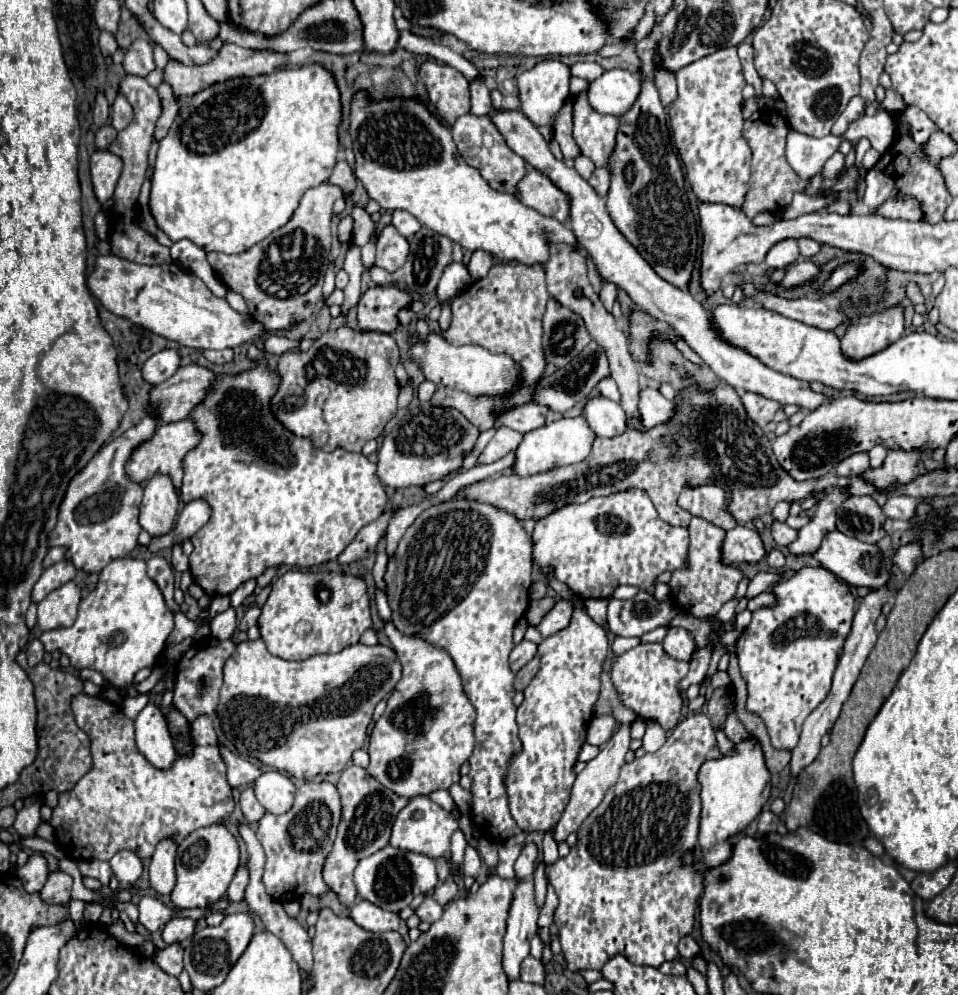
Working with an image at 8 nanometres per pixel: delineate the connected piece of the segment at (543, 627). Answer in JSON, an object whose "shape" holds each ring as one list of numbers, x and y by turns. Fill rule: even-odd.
{"shape":[[563,598,557,600,553,610,541,620,537,630,547,638,547,636,567,628,567,624,571,624,571,612,575,612,575,604,571,600,563,600]]}

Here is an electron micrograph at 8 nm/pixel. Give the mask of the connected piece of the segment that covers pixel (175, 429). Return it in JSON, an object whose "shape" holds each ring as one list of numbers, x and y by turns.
{"shape":[[191,418,187,420,179,420,175,424,159,424,155,436,141,444,133,456,129,458,127,462,127,474,135,480,135,482,141,482,141,480,147,480,151,476,155,476,155,472,159,474,165,474,165,476,171,476,175,488,181,488,181,478,183,478,183,456,193,450,197,444,199,444,201,436,199,436,199,430,195,428,195,422]]}

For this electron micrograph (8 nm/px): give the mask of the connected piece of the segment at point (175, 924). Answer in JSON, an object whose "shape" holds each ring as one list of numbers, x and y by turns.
{"shape":[[175,918,175,920,171,920,163,928,163,940,165,940,165,944,175,944,175,942,187,940,193,934,195,924,197,922,189,920,189,918]]}

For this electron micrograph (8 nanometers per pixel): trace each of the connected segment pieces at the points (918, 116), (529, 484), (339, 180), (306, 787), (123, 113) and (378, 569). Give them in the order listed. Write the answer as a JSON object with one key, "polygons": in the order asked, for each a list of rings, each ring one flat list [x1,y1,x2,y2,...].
{"polygons":[[[907,106,901,112,901,118,911,126,911,134,915,138,915,142,919,142,919,144,925,144,927,138,937,130,937,126,929,120,929,116,923,110,919,110,917,106]],[[695,382,677,392,677,404,671,420,657,424,651,430,627,428,619,436,597,438,591,454,579,464,553,468,525,478,507,474,495,480,483,480,461,488,459,494,469,500,489,502,521,520,539,520,555,508,571,502,587,502,591,496,609,496,621,490,641,488,649,494,665,522,673,526,689,526,691,514,677,506,683,484,719,484,721,488,727,488,727,512,731,512,739,524,769,514,781,500,803,500,829,486,845,486,851,496,875,494,875,488,861,478,827,474,819,480,793,480,775,460,765,432,747,416,735,388,717,386,713,390,703,390]],[[339,160,333,168,333,174,329,178,329,184,335,184,343,190,343,196,351,196,355,186,357,186,357,180,355,180,355,174,353,174,353,168,349,166,347,160]],[[305,782,297,788,295,804,289,812,275,816,265,814,259,820,257,838,265,850,267,862,263,884,267,894,277,902,299,900,301,894,325,894,327,882,323,880,323,864,333,848,337,824,341,820,341,800,337,786,331,782]],[[119,92,115,96,115,102,113,102,113,116,111,116,111,124,117,128,117,130,123,130,133,118,133,108,131,104,127,102,127,98]],[[385,538,379,542,379,550,376,552,376,561,372,570,372,574,374,576,376,587,386,591,386,583,384,581,384,574,386,571,386,566,389,558,387,558,387,554,385,554]]]}

